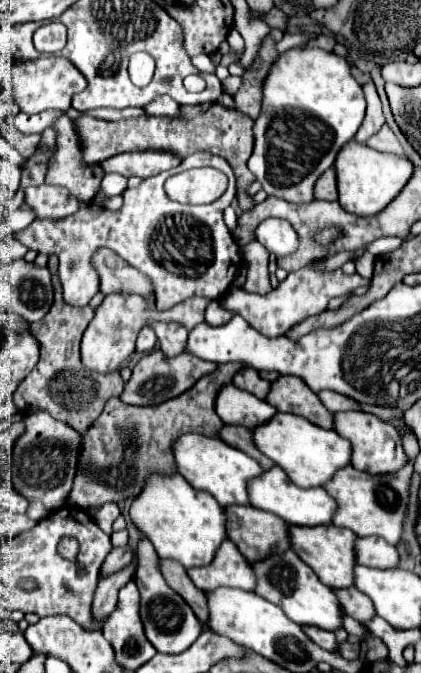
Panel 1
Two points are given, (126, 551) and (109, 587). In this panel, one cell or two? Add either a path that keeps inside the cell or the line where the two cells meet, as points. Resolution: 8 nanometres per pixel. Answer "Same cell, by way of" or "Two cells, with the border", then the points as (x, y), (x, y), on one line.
Two cells, with the border (100, 578), (113, 574), (115, 573), (115, 571), (120, 571), (121, 569), (123, 569), (123, 567), (126, 567), (130, 562), (135, 561)

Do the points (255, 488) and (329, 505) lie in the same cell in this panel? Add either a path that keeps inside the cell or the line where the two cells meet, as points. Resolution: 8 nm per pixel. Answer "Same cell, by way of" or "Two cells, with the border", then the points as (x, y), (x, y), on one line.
Same cell, by way of (326, 509)

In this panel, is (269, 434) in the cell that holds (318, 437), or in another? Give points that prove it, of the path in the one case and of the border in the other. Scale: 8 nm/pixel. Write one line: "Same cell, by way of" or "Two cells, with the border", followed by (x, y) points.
Same cell, by way of (294, 431)

